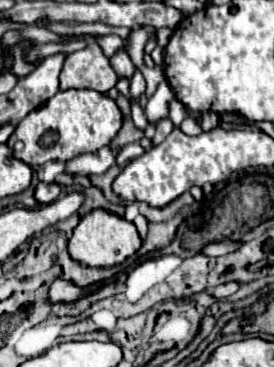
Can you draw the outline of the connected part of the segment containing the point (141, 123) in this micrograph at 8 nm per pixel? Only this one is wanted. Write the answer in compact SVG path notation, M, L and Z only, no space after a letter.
M130 100L130 104L132 104L132 122L134 122L134 126L136 126L138 130L144 130L144 128L148 126L146 116L144 116L144 110L142 110L140 104L134 102L134 100Z

